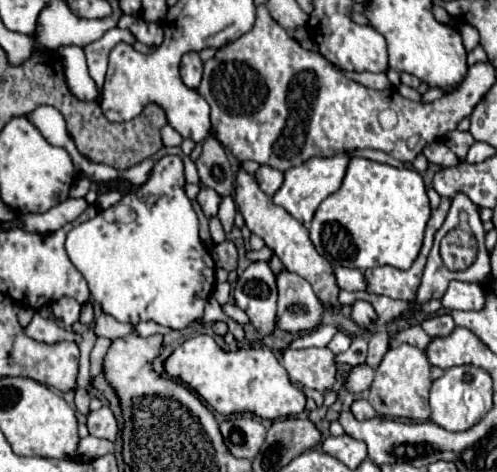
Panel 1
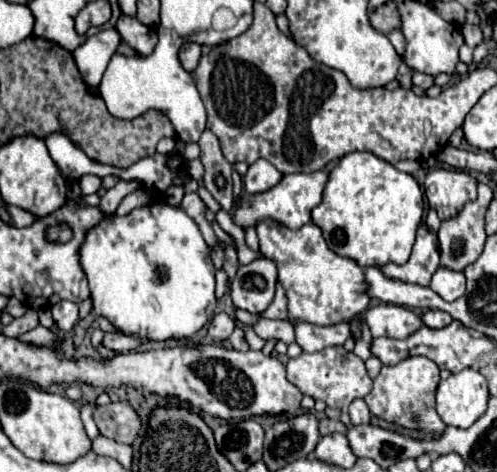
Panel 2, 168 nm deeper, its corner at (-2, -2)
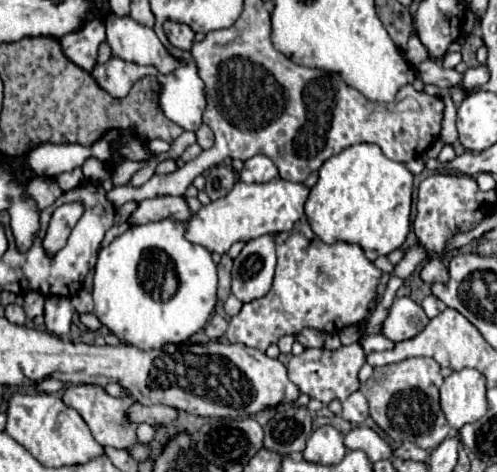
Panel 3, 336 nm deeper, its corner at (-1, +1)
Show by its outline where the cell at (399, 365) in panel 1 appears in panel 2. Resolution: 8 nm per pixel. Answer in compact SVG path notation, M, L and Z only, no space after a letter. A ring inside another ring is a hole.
M411 356L395 366L383 366L379 376L373 378L373 390L365 396L365 402L373 416L407 430L423 430L435 438L447 428L435 410L435 390L439 380L439 368L433 360L425 356Z

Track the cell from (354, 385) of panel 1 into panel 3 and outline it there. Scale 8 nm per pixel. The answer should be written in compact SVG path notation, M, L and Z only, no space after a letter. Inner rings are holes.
M360 343L348 345L348 347L340 347L336 351L330 349L306 349L302 355L292 357L288 363L288 377L292 383L298 385L298 389L302 393L306 393L312 399L322 401L324 405L328 405L330 401L338 399L344 401L350 393L360 389L360 381L358 381L358 371L360 367L366 363L366 355L360 347Z

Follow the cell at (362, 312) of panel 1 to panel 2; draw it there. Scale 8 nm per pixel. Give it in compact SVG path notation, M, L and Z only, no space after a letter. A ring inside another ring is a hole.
M379 304L371 306L363 314L373 338L375 336L387 336L387 338L407 338L415 330L423 326L421 316L417 316L413 310L395 306L395 304Z

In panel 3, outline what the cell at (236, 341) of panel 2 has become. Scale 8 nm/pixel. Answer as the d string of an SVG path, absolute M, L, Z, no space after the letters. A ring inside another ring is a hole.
M298 221L292 233L274 235L274 241L278 267L272 291L264 299L246 303L242 311L230 319L230 327L226 331L230 343L244 343L266 351L268 345L278 343L280 335L296 335L304 327L334 333L338 319L340 329L364 321L374 301L382 271L374 269L358 245L344 241L336 241L332 245L322 243L310 229L308 221Z

